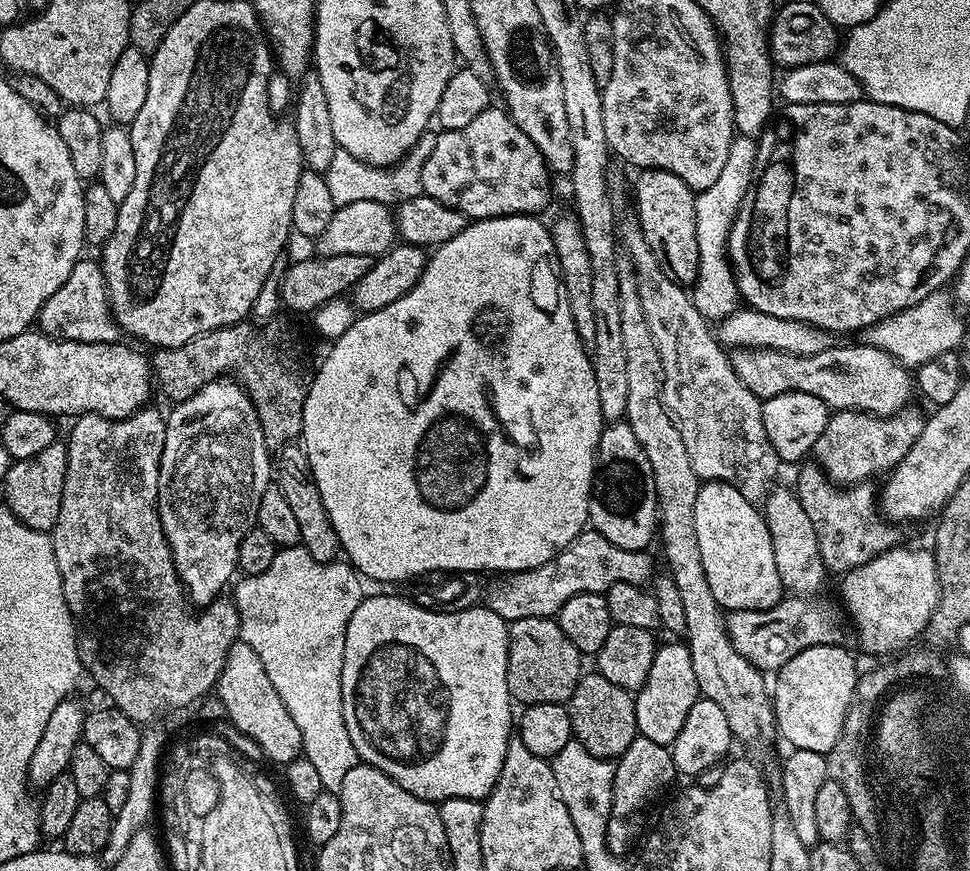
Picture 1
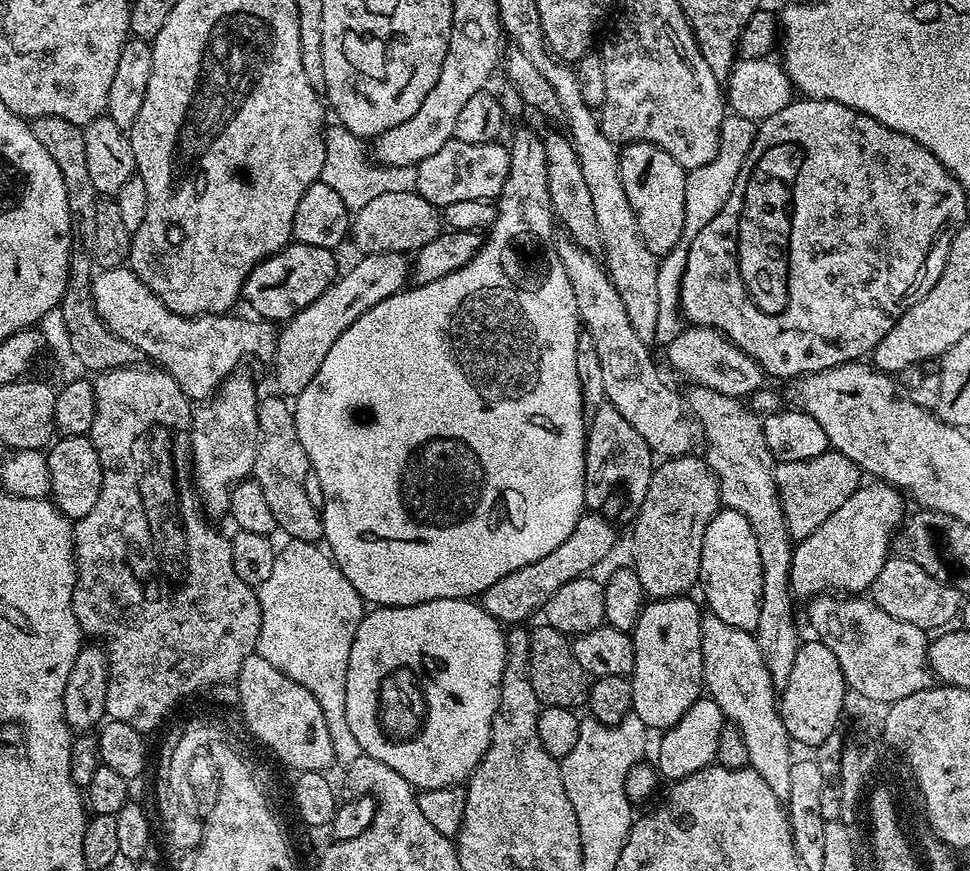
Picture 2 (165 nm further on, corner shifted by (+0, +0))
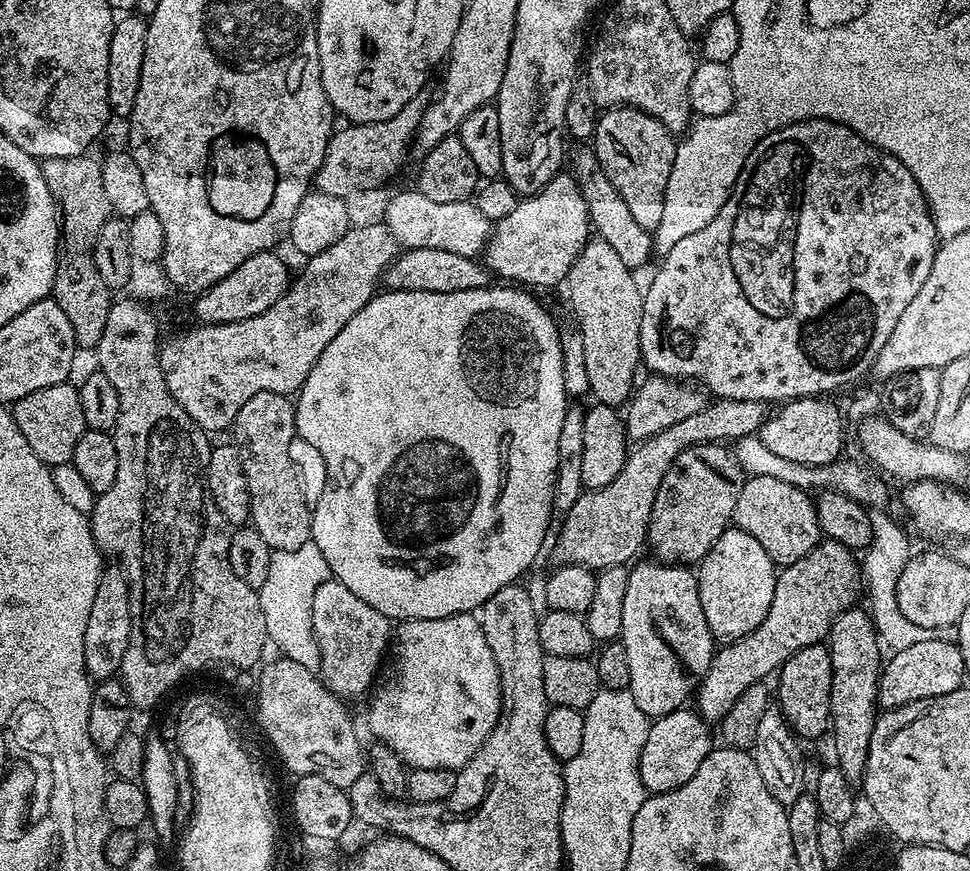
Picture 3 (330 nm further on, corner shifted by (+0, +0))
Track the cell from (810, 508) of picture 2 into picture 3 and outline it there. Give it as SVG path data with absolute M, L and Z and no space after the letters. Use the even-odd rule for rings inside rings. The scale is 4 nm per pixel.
M747 477L738 502L734 502L732 524L755 538L777 566L798 562L822 540L813 497L803 488L790 486L790 482L778 482L778 478Z

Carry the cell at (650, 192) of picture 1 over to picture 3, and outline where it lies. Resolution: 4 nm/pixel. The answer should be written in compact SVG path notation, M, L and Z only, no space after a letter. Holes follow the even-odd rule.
M612 106L596 121L594 151L600 168L626 202L636 223L655 233L662 222L666 186L674 166L677 141L650 114L627 106Z

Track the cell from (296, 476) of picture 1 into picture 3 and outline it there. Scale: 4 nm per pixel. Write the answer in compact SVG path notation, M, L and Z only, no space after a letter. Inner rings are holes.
M259 392L238 410L234 425L234 443L240 451L242 470L246 470L246 486L250 490L251 527L266 541L273 552L298 550L298 546L309 543L312 539L312 508L310 496L304 493L304 484L296 473L296 464L292 461L292 440L296 435L296 406L288 396L273 392Z

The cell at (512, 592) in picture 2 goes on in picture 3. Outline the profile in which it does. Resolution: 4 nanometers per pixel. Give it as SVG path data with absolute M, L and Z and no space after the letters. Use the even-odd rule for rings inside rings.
M670 426L665 432L654 434L648 440L637 443L635 447L629 451L628 461L622 466L622 470L618 474L618 478L614 478L614 482L610 482L610 486L604 486L595 490L585 490L580 495L578 502L574 502L574 506L569 512L563 513L560 524L560 533L556 536L556 564L563 566L566 564L573 564L574 566L582 566L583 568L590 568L593 570L603 570L610 566L618 566L619 564L627 565L628 560L635 561L637 559L636 551L641 547L645 547L648 538L648 523L650 522L650 514L654 510L654 498L658 498L658 486L662 486L662 478L666 478L666 470L670 470L670 466L678 458L676 452L676 427Z

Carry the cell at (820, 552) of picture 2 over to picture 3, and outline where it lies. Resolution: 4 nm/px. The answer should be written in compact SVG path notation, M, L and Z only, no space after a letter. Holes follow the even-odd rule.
M825 539L817 544L814 550L810 550L810 554L798 558L798 562L785 564L779 569L774 586L774 602L770 602L770 610L762 626L746 634L746 638L723 645L713 655L710 670L706 670L706 674L700 679L700 686L694 693L694 704L705 720L720 722L744 690L767 681L767 676L779 670L791 656L798 654L798 650L811 644L819 644L827 637L832 631L832 623L836 621L837 616L853 607L855 600L852 599L856 596L856 587L859 589L862 584L862 572L858 567L857 557L855 560L852 556L855 555L845 544L840 544L837 540Z

